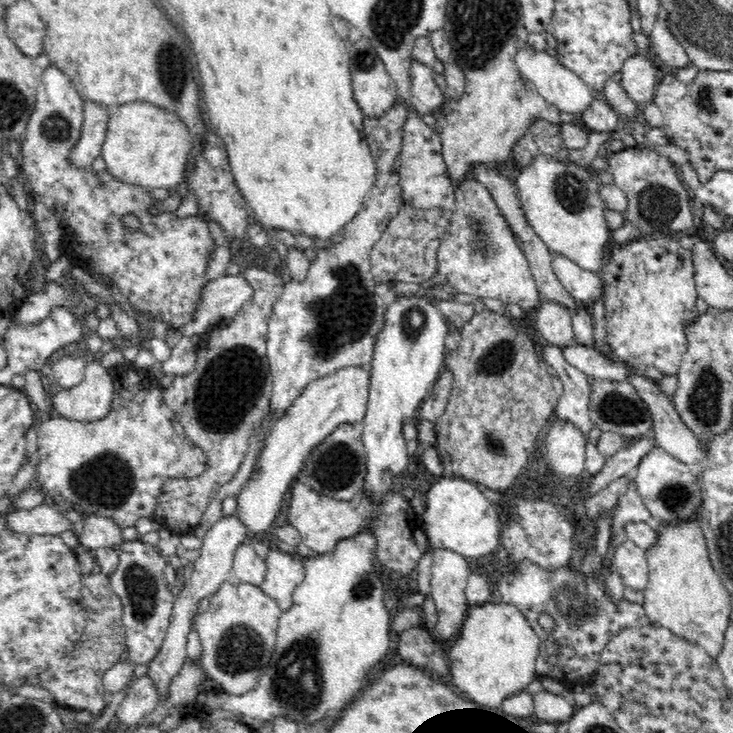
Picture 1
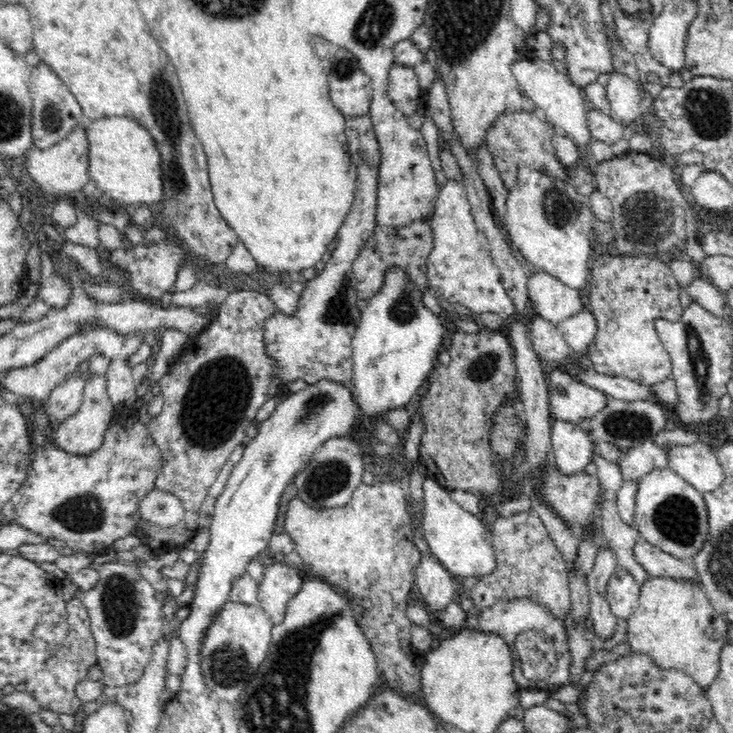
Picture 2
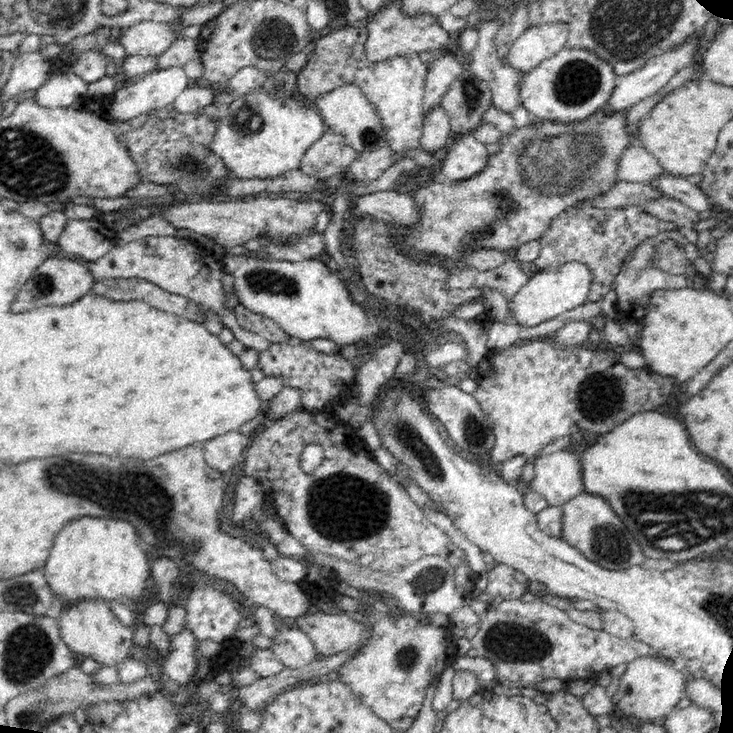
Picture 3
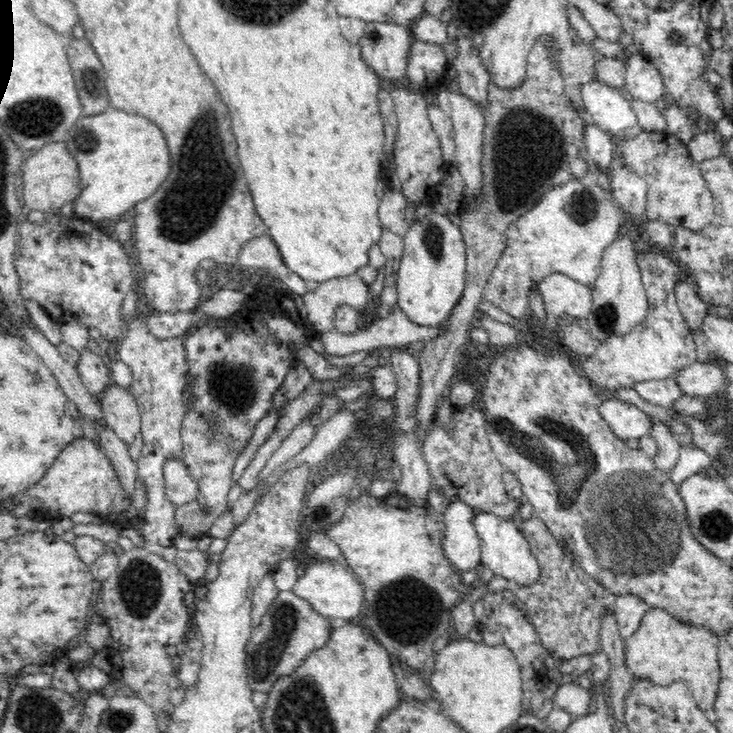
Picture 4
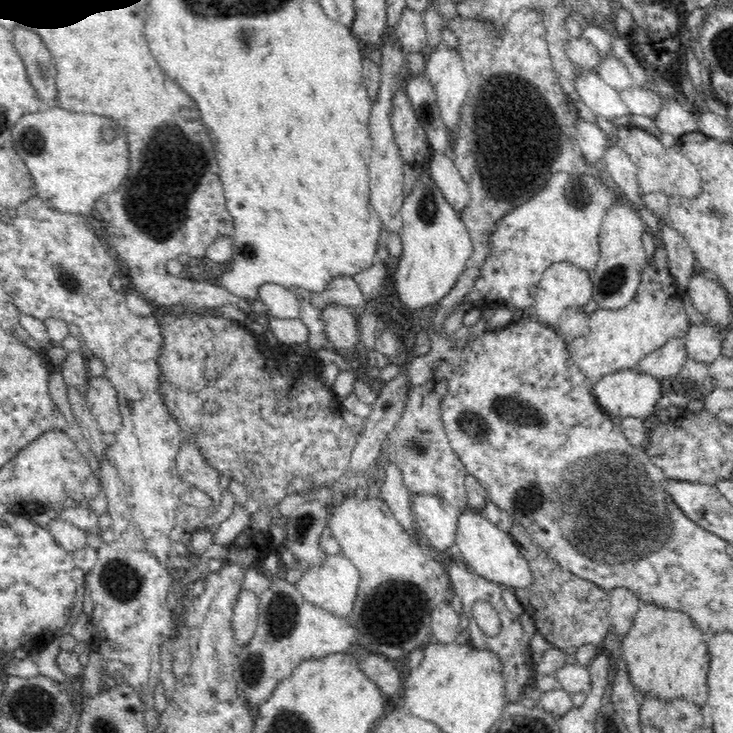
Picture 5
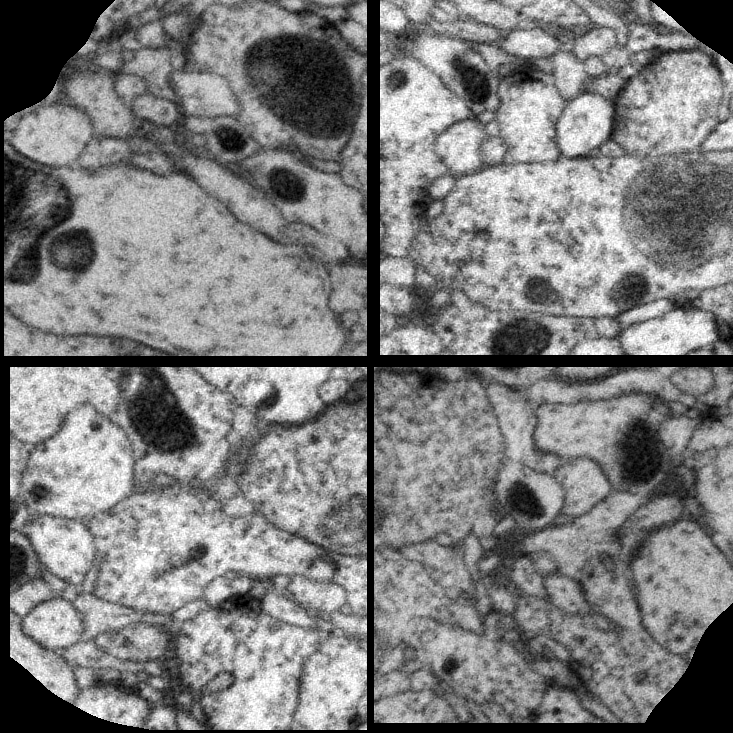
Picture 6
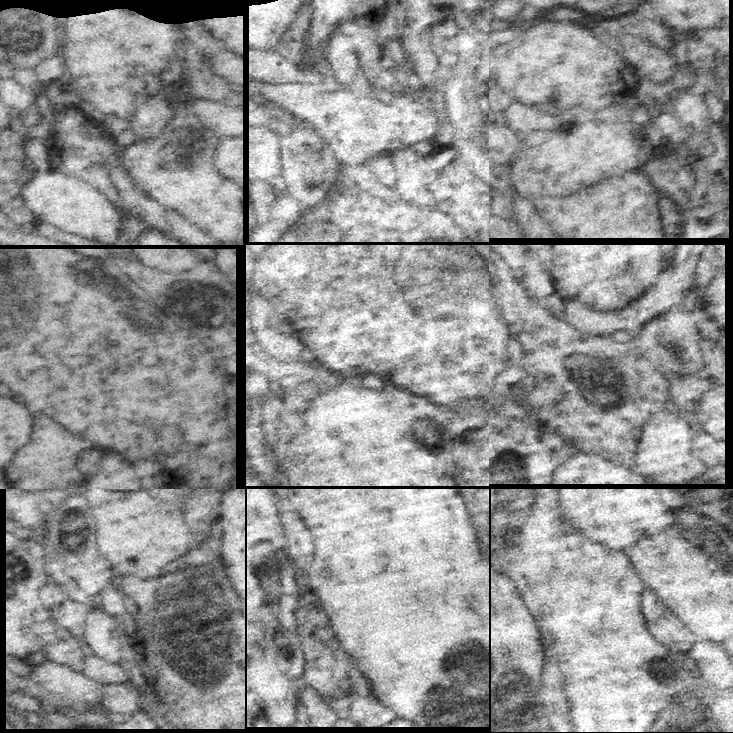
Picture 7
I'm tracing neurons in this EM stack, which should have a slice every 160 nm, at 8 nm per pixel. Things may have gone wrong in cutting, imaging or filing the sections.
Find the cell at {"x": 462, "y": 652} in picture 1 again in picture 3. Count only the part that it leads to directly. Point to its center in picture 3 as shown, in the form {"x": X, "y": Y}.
{"x": 684, "y": 329}

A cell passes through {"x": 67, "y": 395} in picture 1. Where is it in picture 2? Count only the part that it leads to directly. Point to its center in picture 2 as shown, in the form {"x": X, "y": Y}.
{"x": 84, "y": 432}

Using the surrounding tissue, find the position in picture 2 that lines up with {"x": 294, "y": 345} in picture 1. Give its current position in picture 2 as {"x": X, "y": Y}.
{"x": 270, "y": 347}

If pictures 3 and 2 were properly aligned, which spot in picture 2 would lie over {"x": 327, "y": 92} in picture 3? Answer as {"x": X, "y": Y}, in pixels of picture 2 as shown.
{"x": 619, "y": 291}

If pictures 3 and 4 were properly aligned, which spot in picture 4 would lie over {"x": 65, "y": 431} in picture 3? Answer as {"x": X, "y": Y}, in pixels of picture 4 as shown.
{"x": 238, "y": 93}

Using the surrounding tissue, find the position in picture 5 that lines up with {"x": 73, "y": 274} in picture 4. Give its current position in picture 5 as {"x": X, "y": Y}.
{"x": 41, "y": 261}

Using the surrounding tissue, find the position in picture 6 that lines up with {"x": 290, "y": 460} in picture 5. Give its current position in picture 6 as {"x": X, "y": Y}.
{"x": 436, "y": 465}

